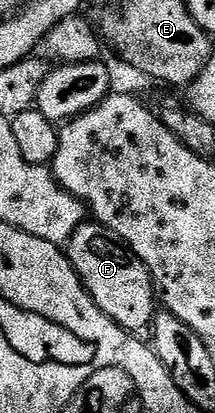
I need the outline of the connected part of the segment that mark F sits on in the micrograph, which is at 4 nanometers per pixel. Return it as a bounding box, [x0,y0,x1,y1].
[66,222,158,338]

